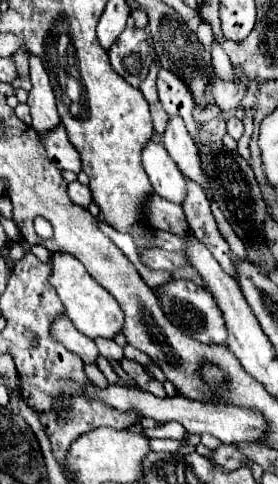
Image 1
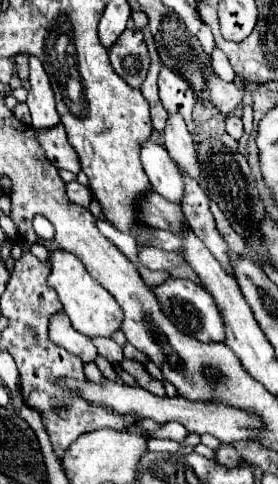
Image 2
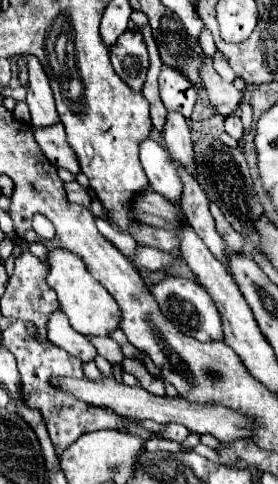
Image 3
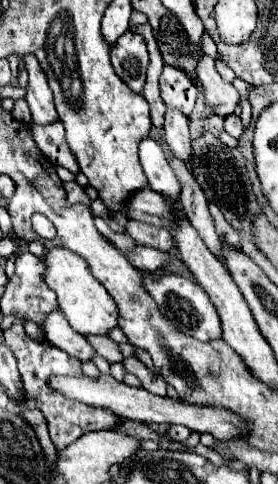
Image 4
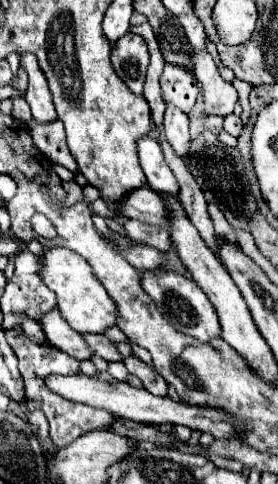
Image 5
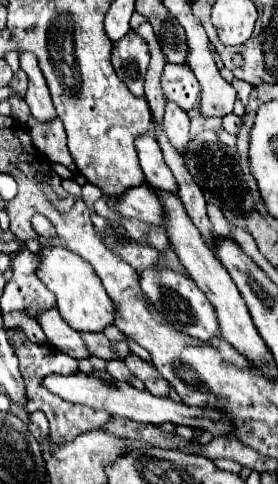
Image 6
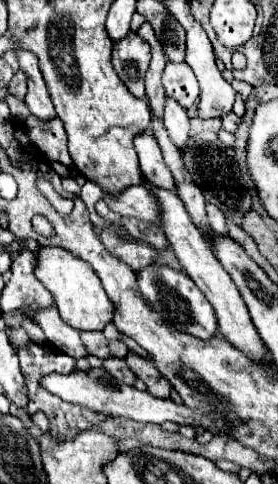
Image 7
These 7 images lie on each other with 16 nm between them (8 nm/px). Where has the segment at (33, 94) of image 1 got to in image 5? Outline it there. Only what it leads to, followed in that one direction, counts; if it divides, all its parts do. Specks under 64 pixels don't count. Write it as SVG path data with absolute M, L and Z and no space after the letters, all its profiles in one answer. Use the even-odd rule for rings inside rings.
M22 54L20 56L22 68L28 72L28 90L26 90L26 102L32 110L32 118L38 124L48 124L56 120L56 110L52 104L52 92L48 88L46 76L38 66L38 60L34 54Z

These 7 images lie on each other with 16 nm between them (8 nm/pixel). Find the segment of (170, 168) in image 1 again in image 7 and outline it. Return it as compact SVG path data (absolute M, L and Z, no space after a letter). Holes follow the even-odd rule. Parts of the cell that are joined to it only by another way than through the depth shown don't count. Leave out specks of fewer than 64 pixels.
M148 132L136 136L134 140L138 158L140 158L140 168L146 176L146 180L156 186L156 188L164 188L164 190L174 190L176 182L168 170L168 166L162 160L162 152L160 146L156 144L156 138Z

